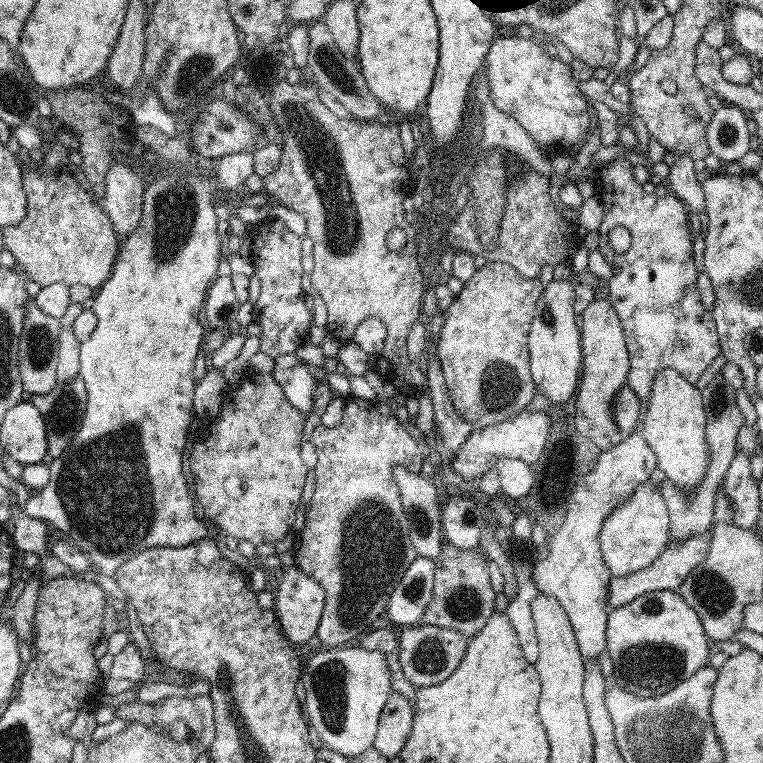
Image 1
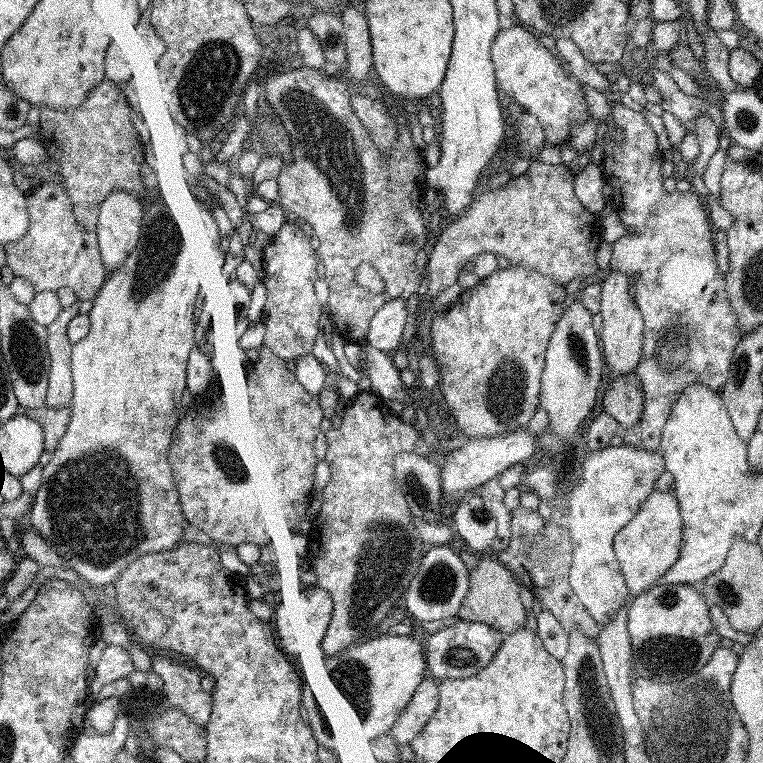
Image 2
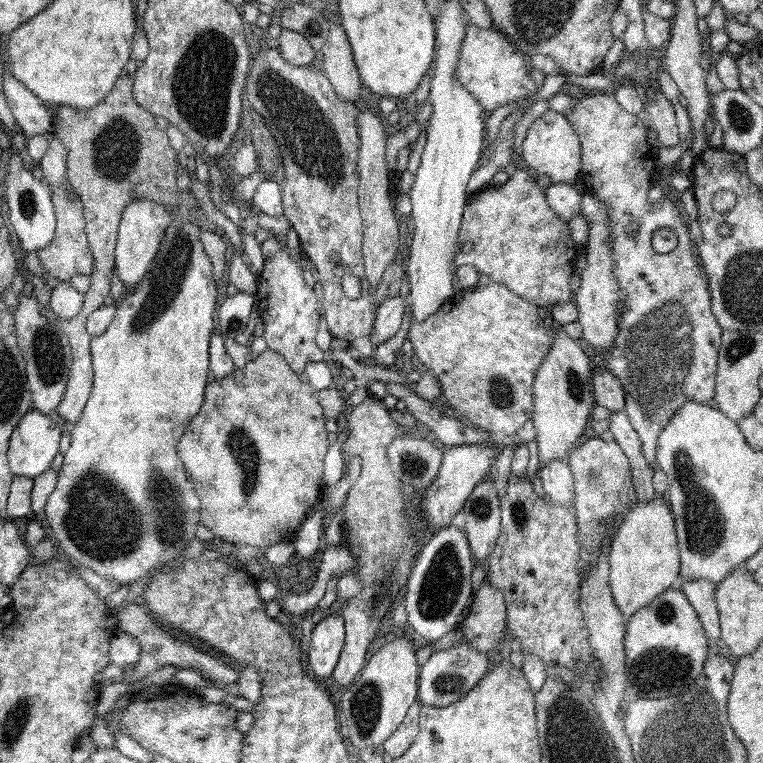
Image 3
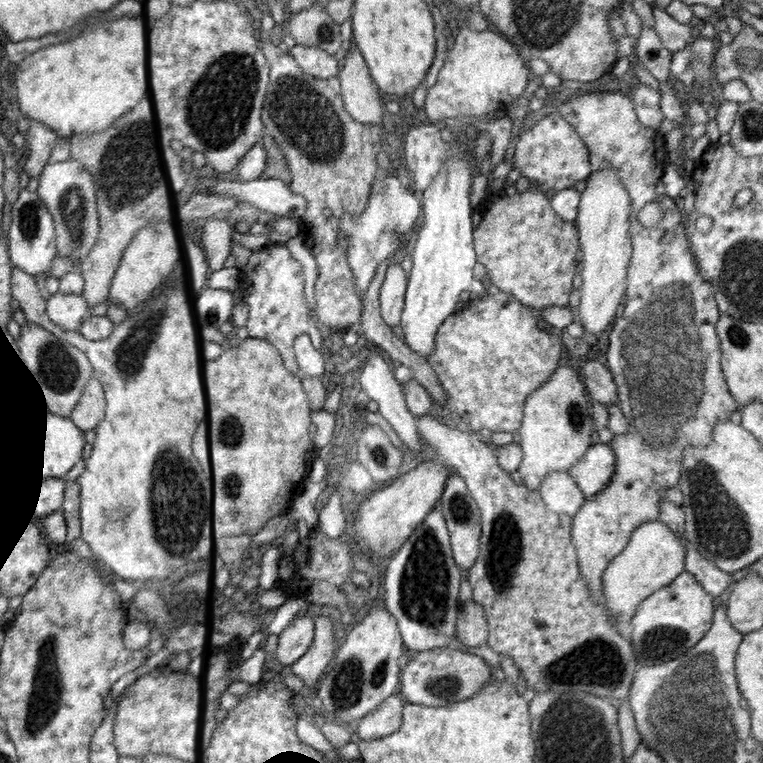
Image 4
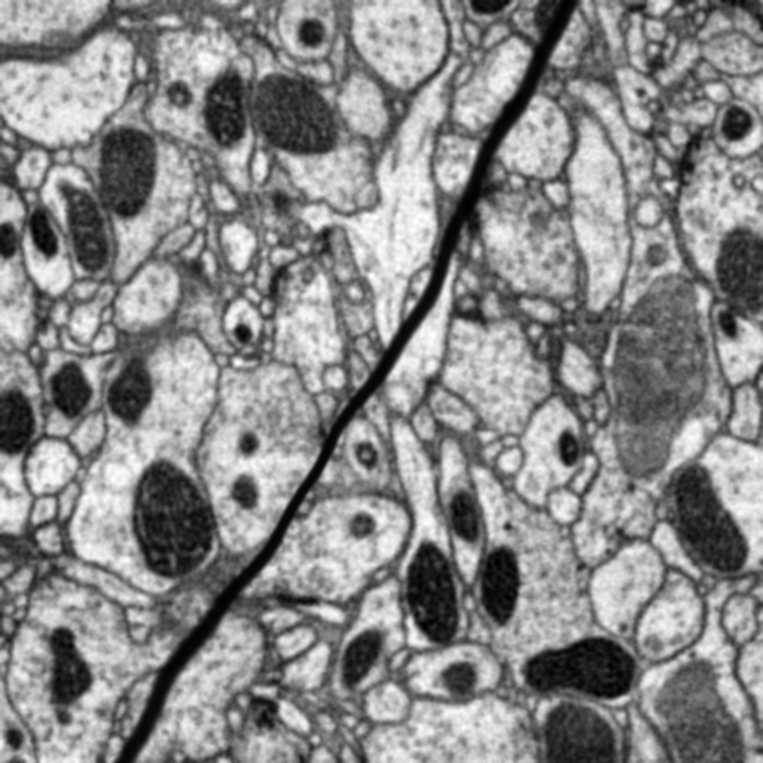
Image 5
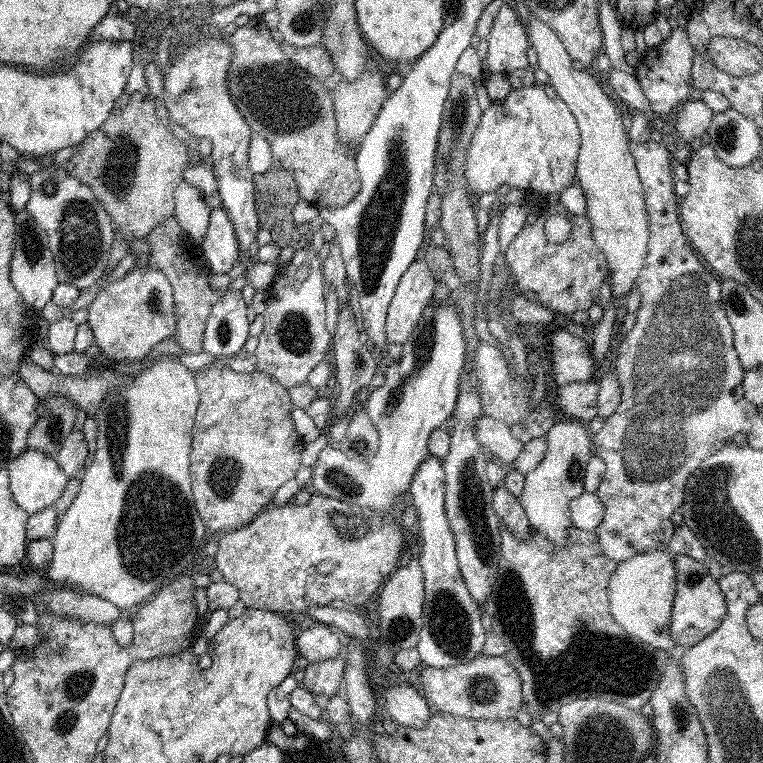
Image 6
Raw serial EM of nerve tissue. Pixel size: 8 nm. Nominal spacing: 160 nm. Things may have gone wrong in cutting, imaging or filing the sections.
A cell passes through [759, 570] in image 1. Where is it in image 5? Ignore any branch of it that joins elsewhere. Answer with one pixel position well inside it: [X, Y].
[739, 621]

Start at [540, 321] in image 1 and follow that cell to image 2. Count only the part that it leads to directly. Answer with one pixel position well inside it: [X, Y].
[572, 379]

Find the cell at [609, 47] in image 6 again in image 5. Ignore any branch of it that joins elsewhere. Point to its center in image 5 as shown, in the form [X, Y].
[636, 89]

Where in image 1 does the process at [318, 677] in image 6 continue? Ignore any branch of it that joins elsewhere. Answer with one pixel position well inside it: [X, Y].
[357, 544]

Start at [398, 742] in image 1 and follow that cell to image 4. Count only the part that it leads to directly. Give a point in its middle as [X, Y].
[385, 721]

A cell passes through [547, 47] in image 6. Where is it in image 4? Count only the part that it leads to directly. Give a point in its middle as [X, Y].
[603, 223]

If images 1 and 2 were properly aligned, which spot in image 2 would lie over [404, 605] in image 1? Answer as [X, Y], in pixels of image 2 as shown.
[421, 599]

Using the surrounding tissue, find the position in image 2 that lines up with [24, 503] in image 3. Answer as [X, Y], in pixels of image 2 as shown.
[17, 508]

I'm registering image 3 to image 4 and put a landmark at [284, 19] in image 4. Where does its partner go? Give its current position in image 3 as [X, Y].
[264, 6]

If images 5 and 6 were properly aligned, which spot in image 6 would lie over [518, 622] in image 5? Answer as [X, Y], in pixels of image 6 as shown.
[532, 628]

